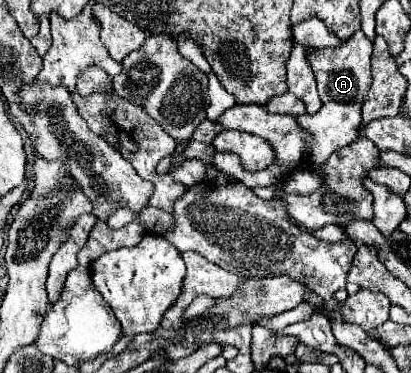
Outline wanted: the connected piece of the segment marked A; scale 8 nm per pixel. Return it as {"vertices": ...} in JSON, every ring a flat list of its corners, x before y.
{"vertices":[[356,31,348,41,340,47,326,47,320,49,318,55,308,53,308,61,312,65,318,93,322,99,322,109,316,115,302,115,298,117,302,129,312,133,314,147,308,151,308,161,324,163,334,151,340,147,350,145,358,137,358,127,362,123,362,103,366,93,370,91,370,55,372,55,372,41,368,41,362,31]]}

